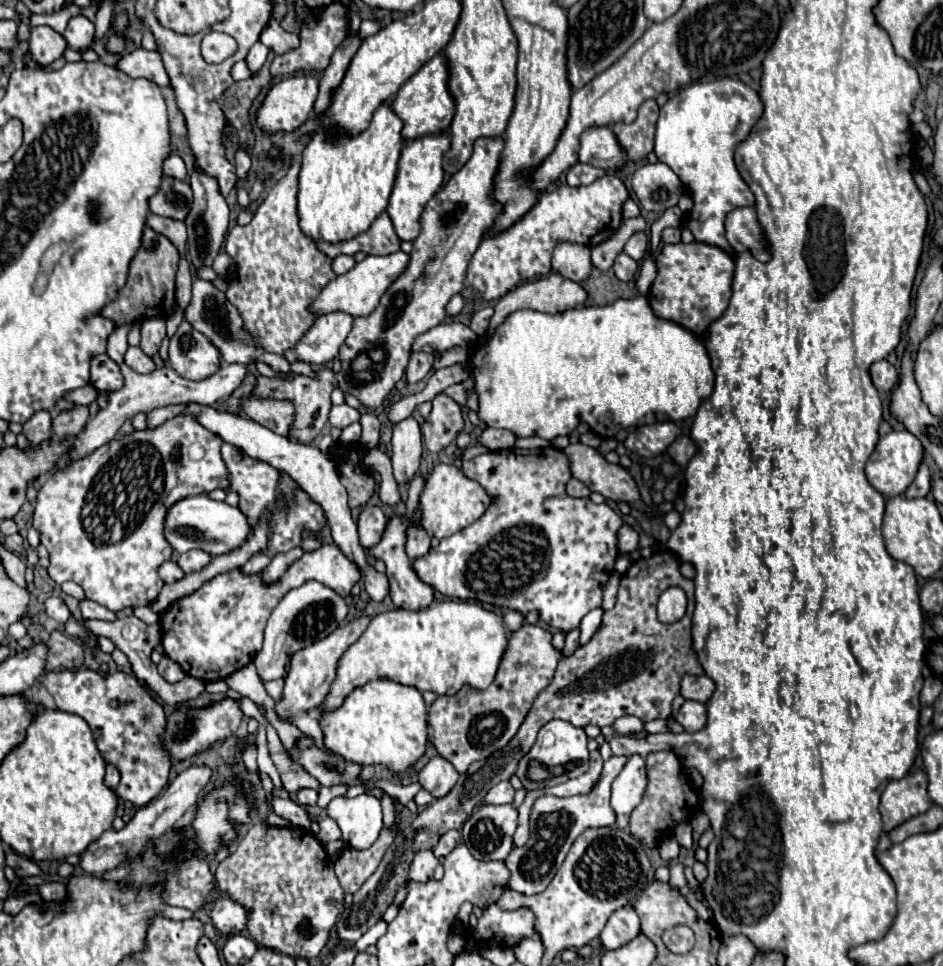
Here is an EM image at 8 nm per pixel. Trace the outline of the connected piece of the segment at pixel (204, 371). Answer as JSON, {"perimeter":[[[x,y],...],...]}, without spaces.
{"perimeter":[[[187,320],[181,322],[179,330],[171,338],[169,362],[171,368],[185,380],[205,380],[221,366],[217,348],[213,348],[213,344],[209,344],[209,340]]]}

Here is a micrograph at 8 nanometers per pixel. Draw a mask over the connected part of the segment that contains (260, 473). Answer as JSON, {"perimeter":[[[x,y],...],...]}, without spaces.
{"perimeter":[[[225,444],[221,454],[225,456],[225,464],[233,476],[231,490],[239,494],[239,508],[249,516],[249,524],[255,526],[261,512],[277,500],[279,472],[265,462],[245,456],[231,444]]]}

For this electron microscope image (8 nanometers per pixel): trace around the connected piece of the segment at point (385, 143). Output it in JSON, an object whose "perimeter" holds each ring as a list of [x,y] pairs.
{"perimeter":[[[381,104],[367,130],[363,130],[357,136],[347,136],[341,132],[333,132],[327,126],[323,126],[307,144],[303,152],[303,166],[299,176],[299,224],[301,230],[317,240],[317,234],[327,242],[343,242],[349,240],[361,232],[365,232],[371,222],[387,208],[395,176],[397,176],[397,162],[401,158],[401,150],[405,144],[405,138],[401,134],[403,122],[393,112],[391,104]]]}

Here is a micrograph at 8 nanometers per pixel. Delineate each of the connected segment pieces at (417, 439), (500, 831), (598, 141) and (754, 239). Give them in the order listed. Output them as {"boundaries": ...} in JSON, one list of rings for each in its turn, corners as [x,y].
{"boundaries":[[[[405,418],[393,428],[391,460],[397,484],[409,482],[421,466],[421,428],[415,418]]],[[[483,804],[465,822],[461,836],[469,852],[483,862],[505,860],[513,850],[513,834],[517,828],[517,810],[511,804]]],[[[607,126],[587,128],[581,134],[577,156],[579,162],[605,170],[621,169],[628,162],[627,153],[619,148],[617,138]]],[[[753,206],[735,208],[725,218],[727,240],[735,248],[735,252],[753,250],[753,256],[759,260],[769,260],[769,252],[761,248],[761,226],[757,224],[757,214]]]]}

